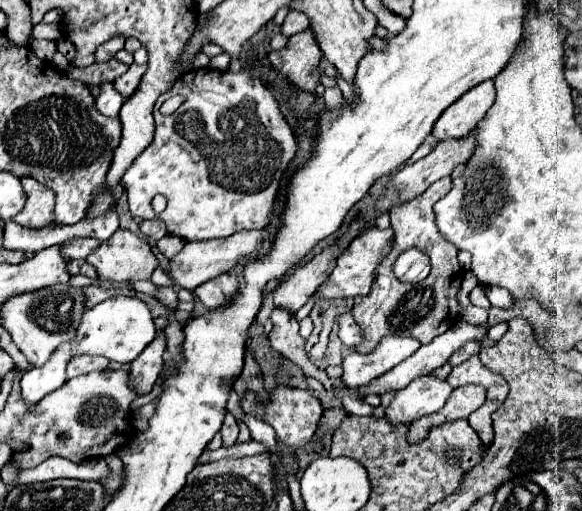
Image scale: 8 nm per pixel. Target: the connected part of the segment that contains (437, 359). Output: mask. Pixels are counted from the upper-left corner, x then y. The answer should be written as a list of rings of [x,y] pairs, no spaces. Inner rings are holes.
[[[460,320],[460,322],[456,322],[456,326],[452,326],[452,330],[446,330],[444,334],[436,336],[430,344],[420,346],[420,348],[416,350],[416,354],[408,356],[404,362],[400,362],[400,366],[394,366],[392,370],[388,370],[388,374],[382,374],[380,378],[376,378],[376,382],[370,382],[366,388],[364,388],[364,386],[358,388],[358,394],[356,394],[356,396],[362,398],[362,396],[366,396],[366,394],[382,394],[382,392],[386,392],[386,390],[406,388],[414,378],[424,376],[424,374],[430,374],[432,370],[444,366],[444,364],[448,362],[448,358],[450,358],[454,352],[458,352],[466,342],[472,342],[472,340],[474,340],[474,342],[480,342],[480,340],[486,338],[486,336],[488,336],[488,328],[486,328],[486,326],[482,326],[482,324],[470,324],[470,322]]]

